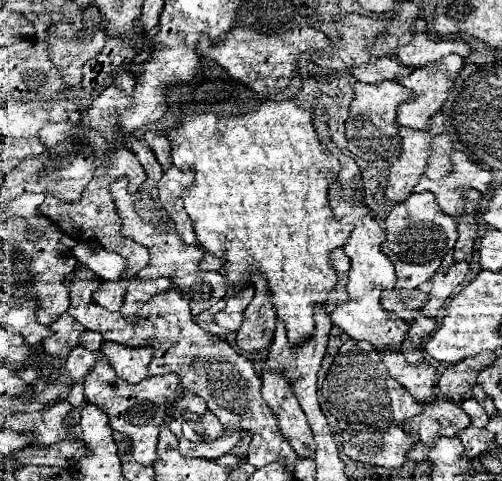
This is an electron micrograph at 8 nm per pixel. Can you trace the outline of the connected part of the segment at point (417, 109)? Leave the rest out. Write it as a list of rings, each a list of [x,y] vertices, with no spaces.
[[[446,55],[442,61],[432,63],[428,67],[420,67],[416,71],[412,71],[410,75],[402,77],[400,83],[408,89],[412,89],[416,95],[412,101],[402,103],[402,107],[398,107],[398,125],[404,125],[408,129],[416,129],[416,131],[430,131],[432,129],[432,115],[436,115],[438,111],[442,111],[442,105],[448,101],[450,91],[454,89],[454,81],[460,75],[464,65],[464,59],[460,55]]]

